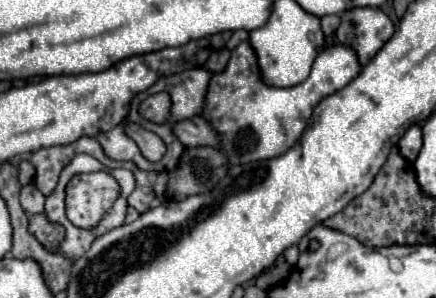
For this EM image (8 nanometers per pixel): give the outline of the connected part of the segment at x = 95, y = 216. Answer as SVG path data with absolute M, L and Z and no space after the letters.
M106 172L78 174L66 188L66 214L72 222L88 228L98 222L118 196L118 184Z

